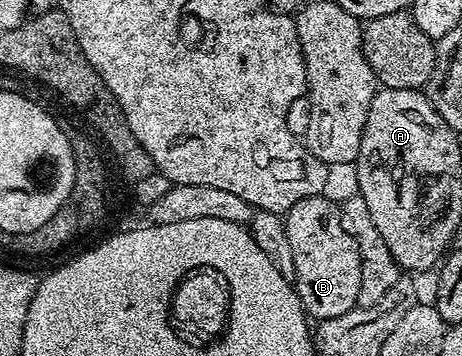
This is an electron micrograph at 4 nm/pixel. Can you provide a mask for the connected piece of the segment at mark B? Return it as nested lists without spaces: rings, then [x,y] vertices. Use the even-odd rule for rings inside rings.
[[[322,195],[310,196],[285,213],[285,234],[289,238],[289,250],[293,250],[293,270],[295,271],[295,293],[308,317],[316,321],[337,318],[357,305],[357,290],[361,284],[361,258],[357,242],[345,234],[341,226],[339,204],[326,200]]]

